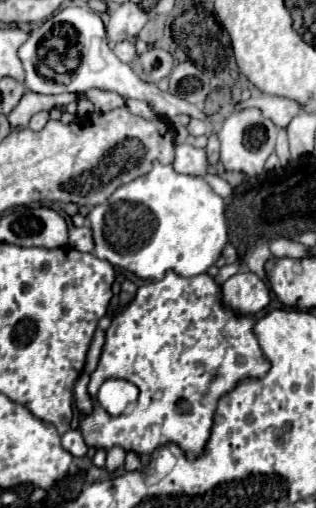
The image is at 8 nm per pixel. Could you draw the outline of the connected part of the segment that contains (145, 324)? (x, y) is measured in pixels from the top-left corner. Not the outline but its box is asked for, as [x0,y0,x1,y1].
[79,271,271,459]

